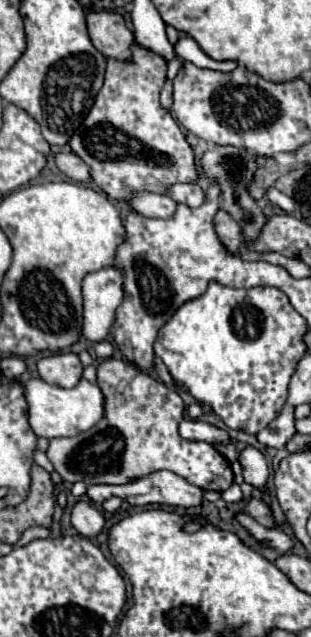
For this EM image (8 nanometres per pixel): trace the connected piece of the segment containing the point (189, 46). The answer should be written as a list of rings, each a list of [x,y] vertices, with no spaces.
[[[181,37],[175,45],[175,51],[179,55],[179,59],[183,61],[191,61],[197,67],[205,67],[205,69],[215,69],[215,71],[233,71],[237,67],[235,61],[215,61],[211,59],[191,37]]]

